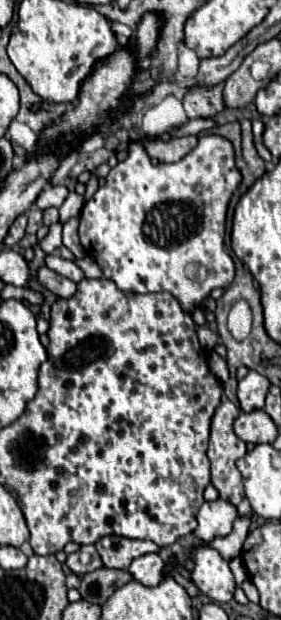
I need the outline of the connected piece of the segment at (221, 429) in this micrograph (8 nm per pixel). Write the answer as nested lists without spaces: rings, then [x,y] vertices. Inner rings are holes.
[[[230,400],[222,402],[212,418],[212,428],[210,428],[210,446],[208,446],[208,458],[212,462],[212,484],[214,488],[220,492],[220,498],[222,500],[228,500],[232,502],[234,506],[240,504],[240,500],[244,498],[244,488],[242,488],[242,476],[236,468],[236,460],[240,460],[242,456],[246,456],[246,442],[242,442],[234,430],[232,430],[232,424],[234,420],[238,418],[240,410],[236,404],[232,404]]]

